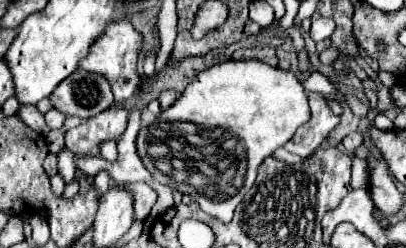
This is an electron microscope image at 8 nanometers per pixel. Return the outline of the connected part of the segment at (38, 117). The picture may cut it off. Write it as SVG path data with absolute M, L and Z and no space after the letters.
M21 105L17 115L19 115L19 119L21 119L25 125L29 125L31 129L35 129L37 133L41 133L41 135L47 135L47 133L49 133L49 127L45 125L45 119L43 119L43 115L37 111L37 107Z

